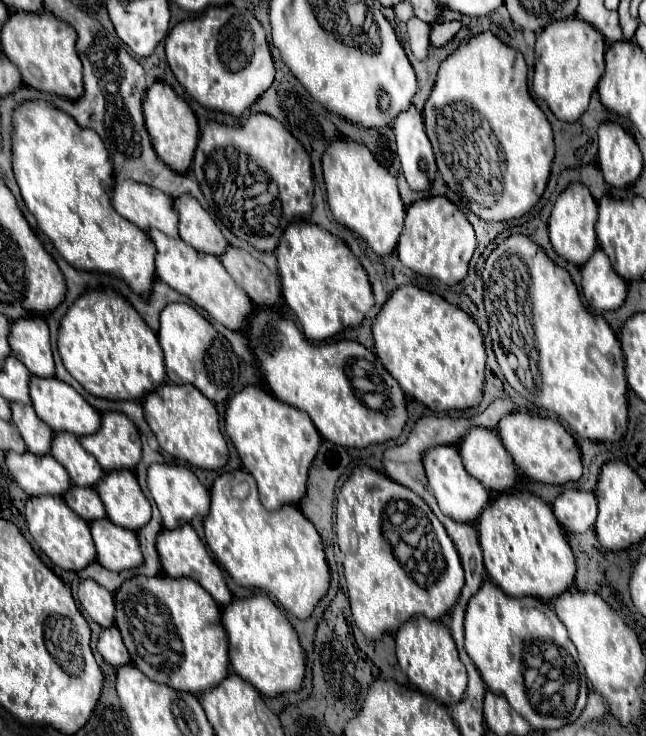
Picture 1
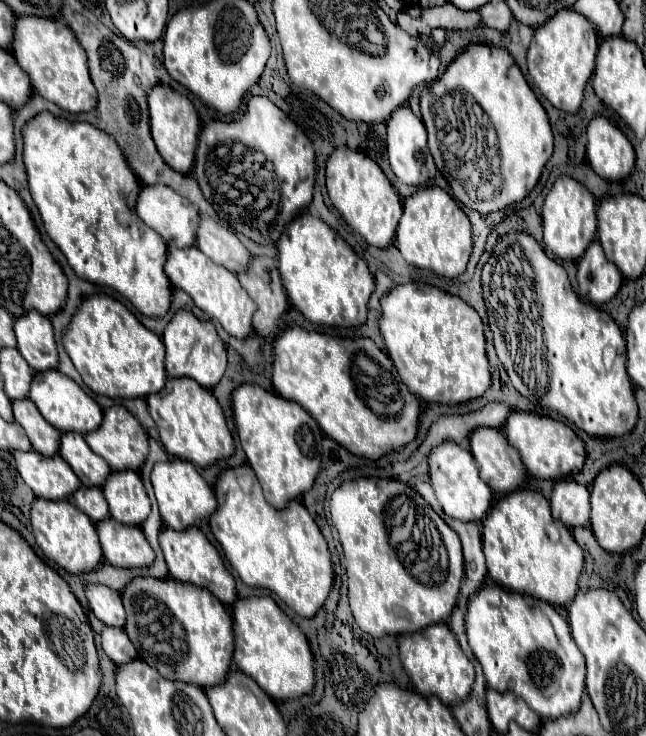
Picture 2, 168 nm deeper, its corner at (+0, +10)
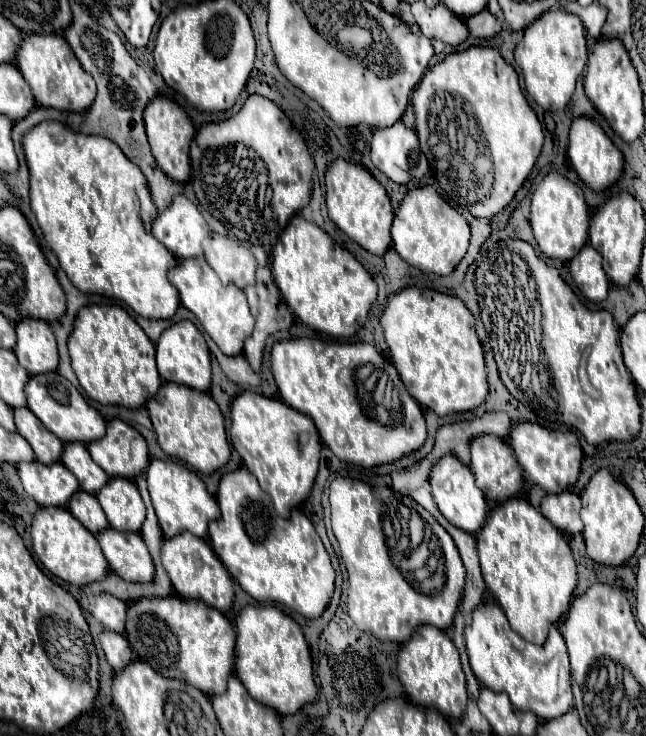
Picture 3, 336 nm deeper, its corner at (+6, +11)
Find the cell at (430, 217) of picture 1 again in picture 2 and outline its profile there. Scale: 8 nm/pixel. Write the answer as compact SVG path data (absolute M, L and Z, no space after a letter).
M441 187L419 189L405 199L403 215L397 227L397 247L407 263L453 279L465 271L471 255L473 237L469 217Z

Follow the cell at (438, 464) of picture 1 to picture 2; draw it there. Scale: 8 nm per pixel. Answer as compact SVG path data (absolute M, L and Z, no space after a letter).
M451 441L437 445L429 455L429 477L433 491L449 517L455 517L459 521L481 521L487 515L493 501L493 491L479 477L479 469L471 453L461 445L455 445Z

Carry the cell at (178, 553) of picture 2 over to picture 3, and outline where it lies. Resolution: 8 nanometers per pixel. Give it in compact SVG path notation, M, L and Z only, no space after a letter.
M183 532L175 538L163 540L163 550L161 550L163 566L171 578L171 584L177 592L177 596L185 600L201 600L203 604L209 604L211 608L217 608L219 612L227 612L233 604L233 580L229 572L225 572L225 566L203 538L191 536L189 532Z

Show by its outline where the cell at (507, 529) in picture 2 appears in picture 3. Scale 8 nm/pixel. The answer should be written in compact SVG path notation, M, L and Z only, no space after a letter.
M513 498L503 504L499 504L491 514L481 532L477 534L477 550L481 552L481 564L483 564L483 578L489 588L489 592L497 598L503 612L507 614L507 620L511 628L525 640L543 646L547 640L547 632L551 624L557 624L557 620L569 610L575 584L577 584L577 570L575 560L571 554L571 548L563 534L559 534L549 520L541 516L537 508L533 508L523 498Z

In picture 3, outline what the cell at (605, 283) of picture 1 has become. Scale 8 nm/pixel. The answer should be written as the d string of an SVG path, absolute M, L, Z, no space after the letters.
M585 244L581 252L569 262L569 272L581 294L591 302L605 300L609 292L609 280L601 268L601 254Z

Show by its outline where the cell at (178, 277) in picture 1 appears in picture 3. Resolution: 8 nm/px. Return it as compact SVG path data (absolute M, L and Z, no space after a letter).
M179 260L173 270L169 270L169 280L179 290L181 304L191 310L205 332L213 338L213 342L219 346L219 350L225 356L237 356L243 352L243 340L253 332L255 319L243 290L229 284L225 286L219 276L205 264L205 260Z

